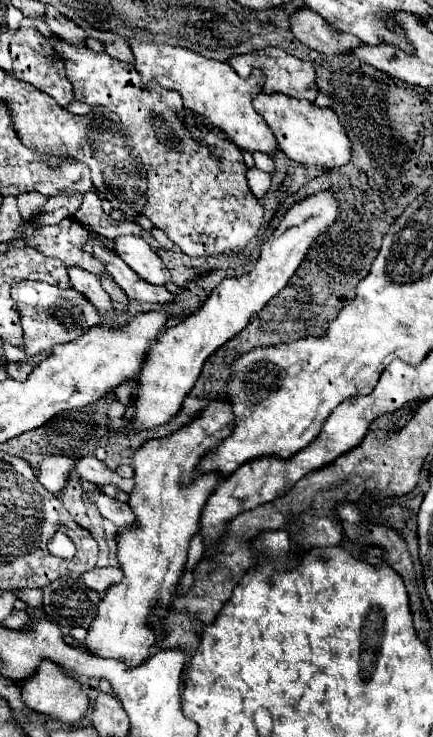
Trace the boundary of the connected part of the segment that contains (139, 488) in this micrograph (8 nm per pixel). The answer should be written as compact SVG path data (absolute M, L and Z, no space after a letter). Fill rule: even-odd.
M221 396L213 400L193 424L187 424L173 436L149 440L135 452L135 490L129 506L133 508L137 524L123 528L117 536L117 558L125 578L105 592L97 620L89 626L85 648L91 654L121 660L129 668L143 664L151 656L151 648L157 640L153 628L149 628L151 610L155 610L157 616L165 616L175 594L175 584L185 570L189 542L199 532L201 510L219 484L217 474L203 474L193 480L195 468L203 454L227 438L231 430L233 412L229 402Z

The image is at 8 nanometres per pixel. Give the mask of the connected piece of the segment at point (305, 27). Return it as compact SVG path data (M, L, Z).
M303 8L291 16L291 32L301 44L325 56L341 56L361 46L357 36L337 32L337 28L325 24L325 20L321 20L311 8Z

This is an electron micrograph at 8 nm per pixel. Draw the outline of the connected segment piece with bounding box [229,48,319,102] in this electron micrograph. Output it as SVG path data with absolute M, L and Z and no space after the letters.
M267 48L267 52L259 50L259 52L253 52L253 54L235 56L235 58L229 60L229 64L243 78L249 78L253 68L259 66L263 76L265 76L263 92L267 92L267 94L285 94L285 96L291 96L291 98L297 98L297 100L309 100L309 102L315 102L315 98L319 94L319 88L315 84L315 68L313 68L313 64L305 62L305 60L299 60L299 58L287 54L281 48Z

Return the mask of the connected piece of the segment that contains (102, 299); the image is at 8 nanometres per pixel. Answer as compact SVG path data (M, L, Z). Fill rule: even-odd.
M69 268L69 278L73 282L73 288L77 292L81 292L97 310L99 314L111 314L113 312L113 304L109 294L103 290L99 278L95 278L93 274L81 270L81 268Z

